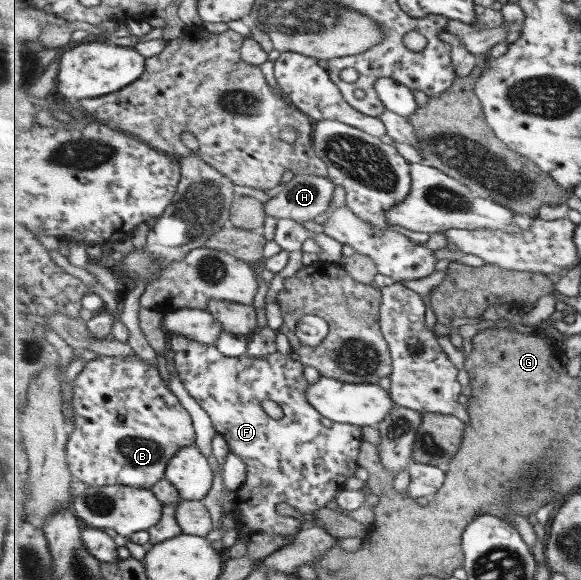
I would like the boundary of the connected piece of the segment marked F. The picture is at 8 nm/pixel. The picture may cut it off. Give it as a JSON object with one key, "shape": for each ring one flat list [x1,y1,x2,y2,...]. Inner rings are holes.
{"shape":[[170,334,169,347,174,353,174,366,186,389,210,414,217,433,224,437,230,452,240,457,246,465,246,481,238,489,238,505,242,514,242,521,237,523,240,533,297,535,301,531,302,519,280,516,280,503,287,503,300,514,317,512,334,504,336,495,345,489,344,483,358,471,363,427,332,421,306,399,309,379,304,375,306,366,297,356,276,352,266,357,252,357,247,353,240,357,226,357,215,344,205,344,177,334],[264,399,280,405,284,416,272,419,266,415,262,409]]}

